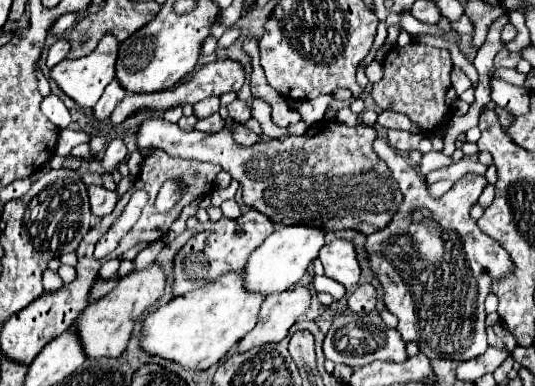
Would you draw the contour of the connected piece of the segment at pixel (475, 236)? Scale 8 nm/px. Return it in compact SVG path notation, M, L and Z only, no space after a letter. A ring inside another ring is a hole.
M383 137L373 141L373 151L383 159L397 181L403 201L389 221L387 227L367 235L365 249L369 257L369 267L373 269L375 277L383 287L383 301L385 307L399 319L399 333L405 343L415 343L423 355L429 359L455 359L467 361L481 355L485 349L485 311L483 301L489 295L491 279L501 277L503 273L511 271L511 259L507 251L487 237L477 223L471 219L469 209L477 203L479 193L485 189L487 181L483 175L467 173L463 175L443 197L431 197L427 191L427 181L419 175L415 167L411 167Z

